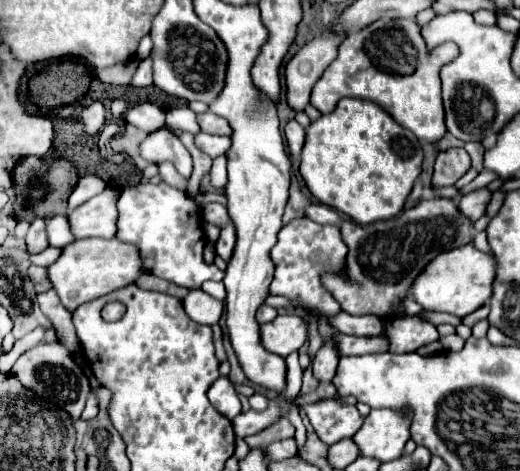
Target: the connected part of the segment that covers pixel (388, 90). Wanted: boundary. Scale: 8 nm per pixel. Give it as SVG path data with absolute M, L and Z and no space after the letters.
M378 20L360 32L348 34L342 44L338 46L338 56L332 60L332 64L324 70L322 78L314 84L310 104L318 108L322 114L330 114L330 110L336 106L340 98L362 98L362 100L372 100L376 102L382 110L386 110L400 126L416 134L420 142L434 144L446 134L446 124L444 124L444 108L442 108L442 96L440 96L440 78L438 72L440 68L456 58L458 48L454 44L442 44L434 50L428 50L422 36L420 36L420 26L414 20Z

